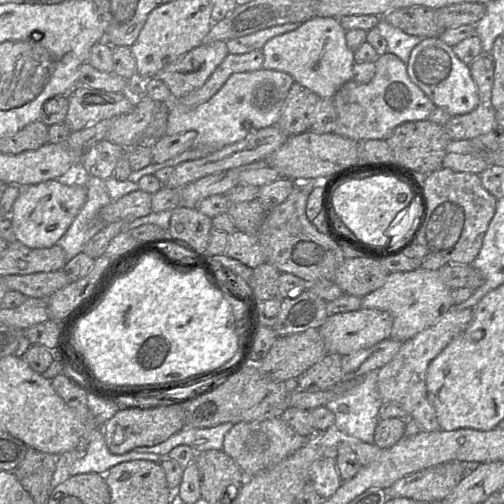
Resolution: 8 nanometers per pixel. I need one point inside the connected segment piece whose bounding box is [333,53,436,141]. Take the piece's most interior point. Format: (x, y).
(372, 111)

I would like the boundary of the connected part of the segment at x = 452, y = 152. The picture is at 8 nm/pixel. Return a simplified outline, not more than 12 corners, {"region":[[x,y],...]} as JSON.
{"region":[[451,140],[444,168],[480,175],[490,165],[471,140]]}

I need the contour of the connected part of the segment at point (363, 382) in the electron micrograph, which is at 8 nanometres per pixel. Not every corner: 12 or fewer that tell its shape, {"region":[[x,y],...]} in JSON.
{"region":[[370,371],[325,407],[334,428],[374,444],[381,404]]}

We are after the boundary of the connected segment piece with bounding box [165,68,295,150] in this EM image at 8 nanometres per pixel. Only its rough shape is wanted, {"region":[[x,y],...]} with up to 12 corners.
{"region":[[235,73],[195,108],[172,100],[165,135],[219,150],[275,126],[294,83]]}

